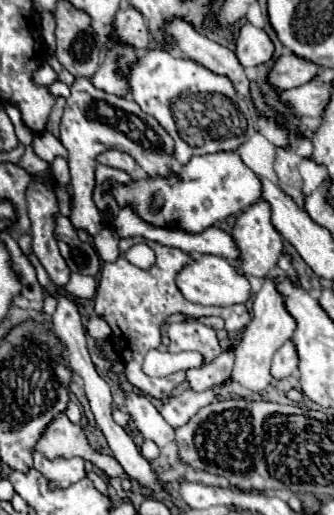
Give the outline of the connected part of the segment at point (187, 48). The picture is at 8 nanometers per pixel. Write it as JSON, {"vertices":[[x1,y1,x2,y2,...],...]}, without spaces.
{"vertices":[[184,20,178,22,170,22,170,26,166,26,166,34,170,34,178,48,192,60,196,60,198,64,206,66,208,70,216,72,216,74,224,74,230,78,230,82,234,84,234,88,246,96,248,100,252,100,250,96,250,80,244,72,244,66,240,64,240,60,236,58,236,54,216,42,212,42,210,38,202,36,200,32,196,32,190,24,186,24]]}

